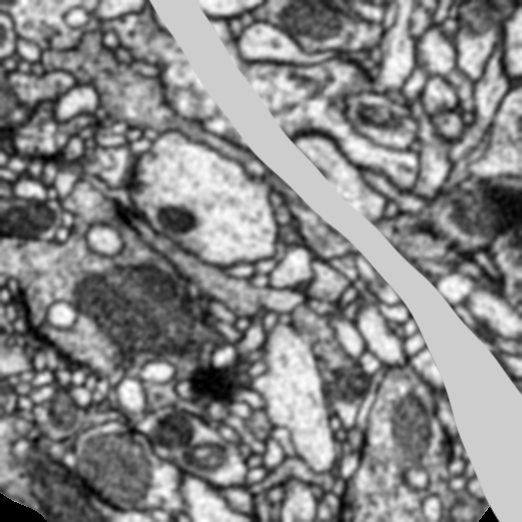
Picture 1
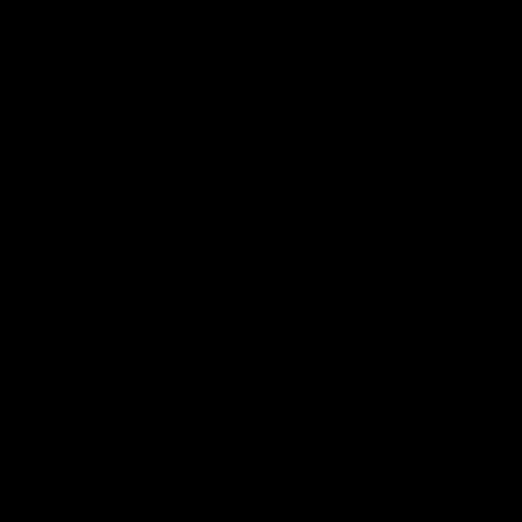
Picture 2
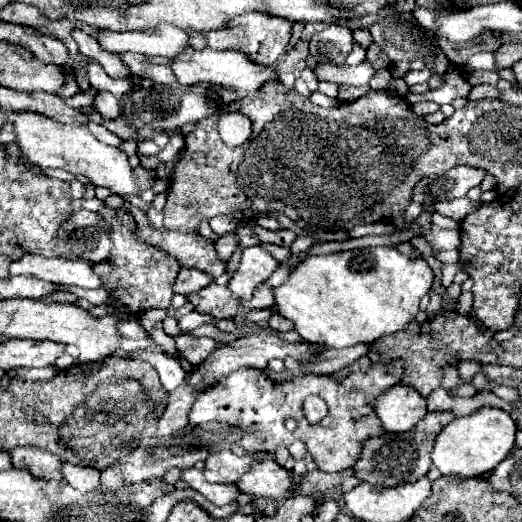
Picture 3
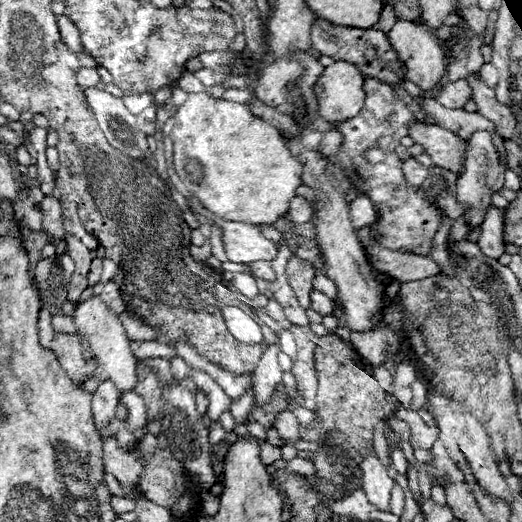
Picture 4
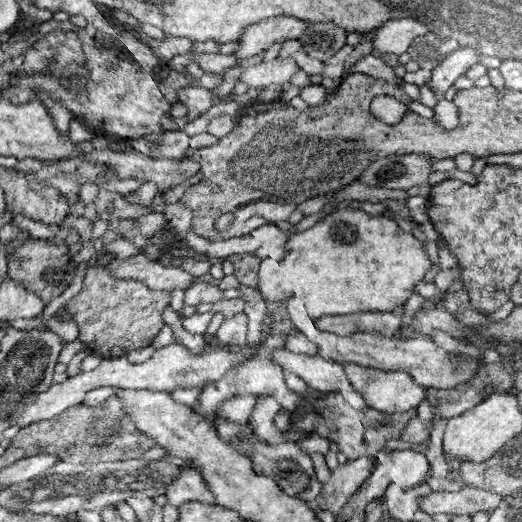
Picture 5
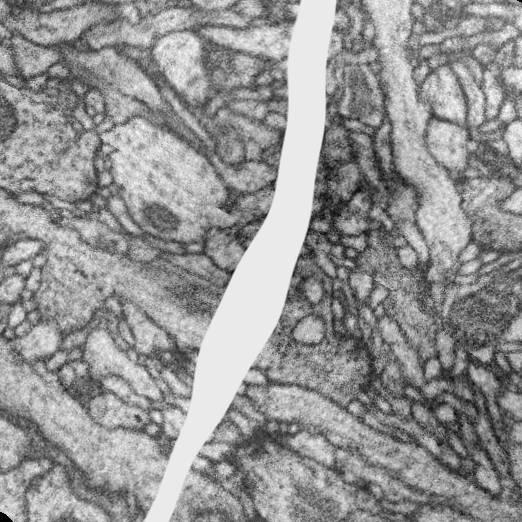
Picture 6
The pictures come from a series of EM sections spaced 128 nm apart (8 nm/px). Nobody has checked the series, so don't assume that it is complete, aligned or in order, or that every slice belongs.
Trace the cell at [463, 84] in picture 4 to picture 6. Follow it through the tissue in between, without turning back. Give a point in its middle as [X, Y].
[250, 6]

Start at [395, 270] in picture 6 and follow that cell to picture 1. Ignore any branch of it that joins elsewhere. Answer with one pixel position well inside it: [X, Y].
[314, 329]

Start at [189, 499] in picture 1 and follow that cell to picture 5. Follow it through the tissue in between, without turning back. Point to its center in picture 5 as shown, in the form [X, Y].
[263, 75]

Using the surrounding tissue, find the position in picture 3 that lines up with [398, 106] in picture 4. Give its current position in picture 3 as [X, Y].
[353, 452]

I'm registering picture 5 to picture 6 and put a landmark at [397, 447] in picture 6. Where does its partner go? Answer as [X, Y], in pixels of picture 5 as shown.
[88, 192]

